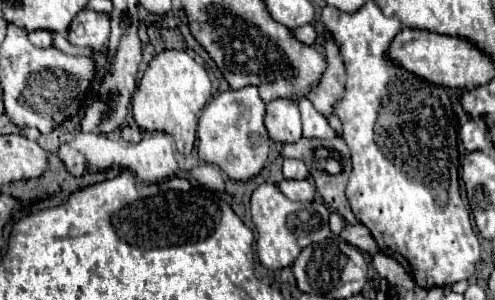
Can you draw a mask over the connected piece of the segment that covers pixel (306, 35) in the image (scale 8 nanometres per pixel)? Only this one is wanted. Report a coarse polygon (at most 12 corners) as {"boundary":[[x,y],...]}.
{"boundary":[[312,25],[294,29],[300,43],[312,45],[316,39],[316,29]]}

